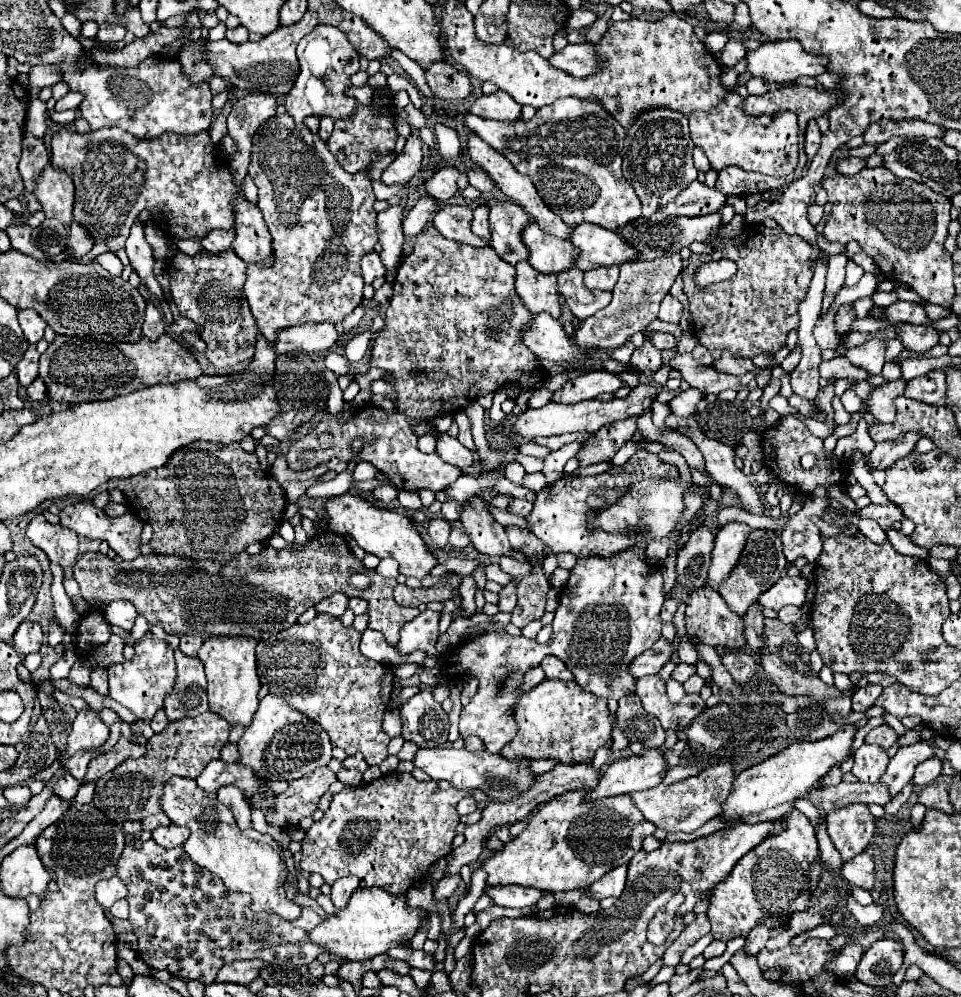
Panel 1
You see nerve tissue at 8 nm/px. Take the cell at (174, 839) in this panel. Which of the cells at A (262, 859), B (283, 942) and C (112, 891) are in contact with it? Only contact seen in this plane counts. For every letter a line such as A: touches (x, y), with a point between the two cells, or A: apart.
A: touches (183, 825)
B: touches (165, 847)
C: apart

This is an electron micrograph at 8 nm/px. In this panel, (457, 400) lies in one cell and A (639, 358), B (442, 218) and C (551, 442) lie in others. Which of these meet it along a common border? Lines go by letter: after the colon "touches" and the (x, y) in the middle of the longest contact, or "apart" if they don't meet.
A: apart
B: touches (456, 240)
C: apart

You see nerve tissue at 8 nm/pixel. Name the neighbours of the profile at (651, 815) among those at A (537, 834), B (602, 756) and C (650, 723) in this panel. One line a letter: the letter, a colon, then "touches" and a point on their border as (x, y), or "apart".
A: touches (641, 813)
B: apart
C: apart

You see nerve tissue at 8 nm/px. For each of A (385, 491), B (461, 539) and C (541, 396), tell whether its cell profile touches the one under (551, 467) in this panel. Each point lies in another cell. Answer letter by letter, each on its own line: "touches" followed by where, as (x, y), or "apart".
A: apart
B: apart
C: apart

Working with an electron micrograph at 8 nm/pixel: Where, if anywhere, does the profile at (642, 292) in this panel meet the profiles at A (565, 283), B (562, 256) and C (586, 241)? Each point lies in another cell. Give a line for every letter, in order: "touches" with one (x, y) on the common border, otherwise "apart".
A: touches (599, 309)
B: apart
C: touches (626, 261)

